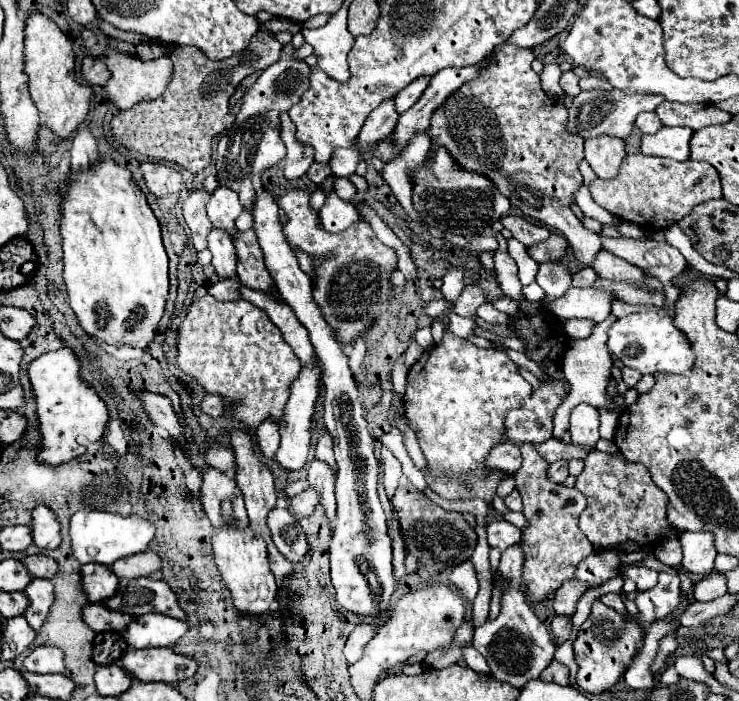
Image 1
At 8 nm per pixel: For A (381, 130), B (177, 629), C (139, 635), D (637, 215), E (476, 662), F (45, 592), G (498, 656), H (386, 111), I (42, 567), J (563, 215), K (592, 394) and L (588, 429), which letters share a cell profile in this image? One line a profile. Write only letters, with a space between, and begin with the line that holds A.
A H
B C
D
E
F
G
I
J
K
L

